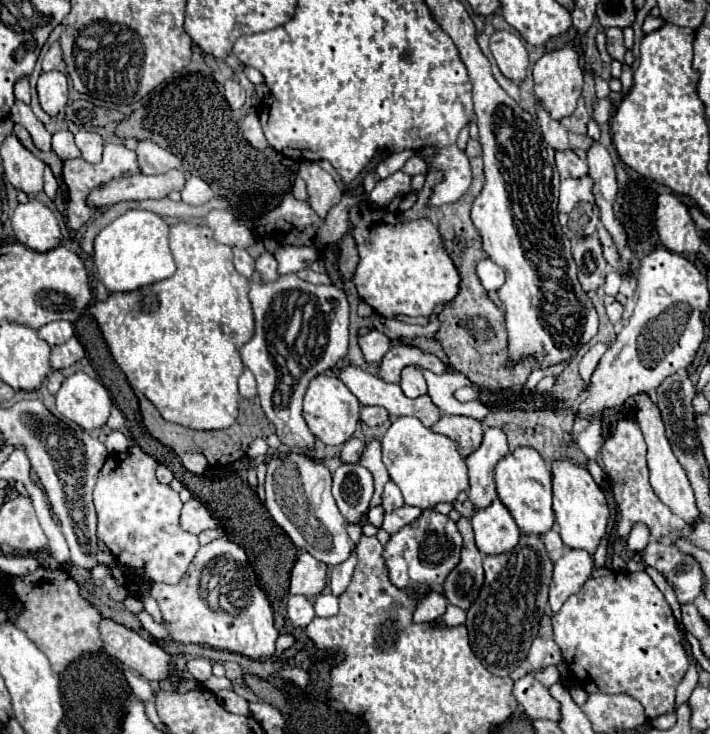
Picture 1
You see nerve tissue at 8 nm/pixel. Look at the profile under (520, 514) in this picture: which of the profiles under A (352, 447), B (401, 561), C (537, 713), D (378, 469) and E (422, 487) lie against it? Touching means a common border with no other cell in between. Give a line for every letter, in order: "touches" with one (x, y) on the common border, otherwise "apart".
A: apart
B: apart
C: apart
D: apart
E: apart

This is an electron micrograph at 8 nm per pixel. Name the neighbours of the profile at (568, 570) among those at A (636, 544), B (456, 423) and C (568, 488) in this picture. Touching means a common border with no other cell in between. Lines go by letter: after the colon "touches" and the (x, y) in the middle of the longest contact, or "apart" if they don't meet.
A: apart
B: apart
C: touches (580, 549)

